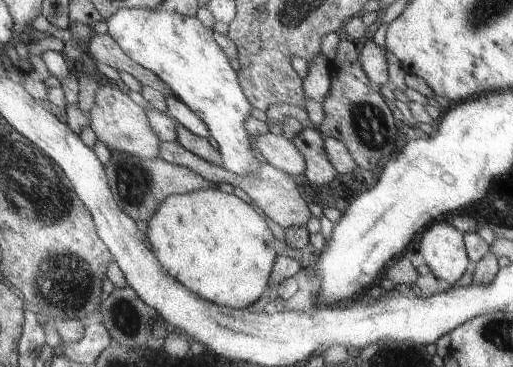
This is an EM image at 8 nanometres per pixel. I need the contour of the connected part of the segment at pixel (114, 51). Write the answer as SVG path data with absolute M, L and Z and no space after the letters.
M106 33L106 35L94 35L88 43L88 53L96 57L96 61L112 67L118 73L128 73L132 77L136 77L144 87L152 87L160 93L164 93L164 97L172 97L174 93L168 89L166 83L160 81L158 75L154 75L150 69L144 69L142 65L138 65L136 61L132 61L120 47L118 43Z

